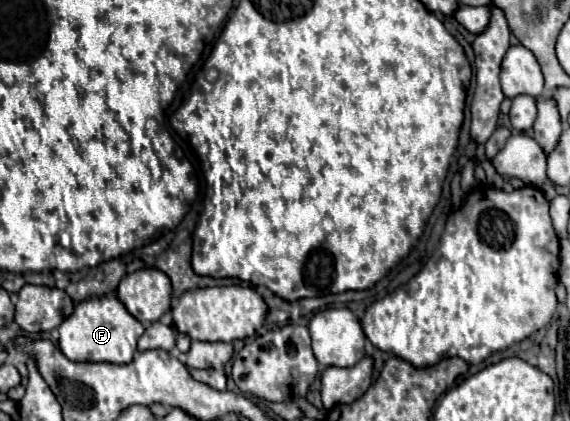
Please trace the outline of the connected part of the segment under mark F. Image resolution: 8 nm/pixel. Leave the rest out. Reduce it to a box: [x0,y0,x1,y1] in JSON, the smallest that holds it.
[59,298,143,364]

